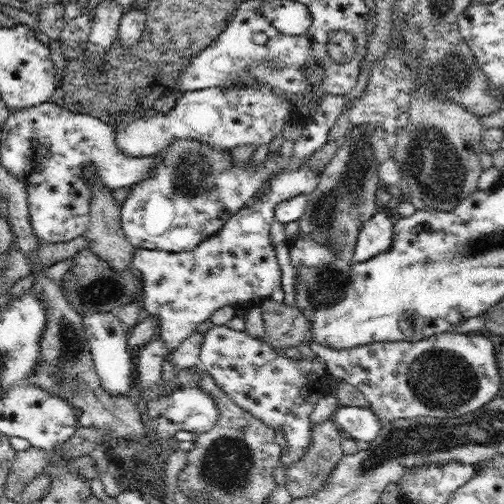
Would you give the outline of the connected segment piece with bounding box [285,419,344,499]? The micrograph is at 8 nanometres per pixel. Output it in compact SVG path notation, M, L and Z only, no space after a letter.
M333 419L316 424L312 431L312 443L304 456L290 464L285 470L285 487L293 499L304 498L313 495L328 480L330 473L343 457L341 438L343 434Z

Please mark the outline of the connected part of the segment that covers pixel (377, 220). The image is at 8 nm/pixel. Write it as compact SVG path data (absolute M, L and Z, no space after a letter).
M378 212L360 228L352 260L366 262L376 254L387 251L393 241L394 224L387 213Z

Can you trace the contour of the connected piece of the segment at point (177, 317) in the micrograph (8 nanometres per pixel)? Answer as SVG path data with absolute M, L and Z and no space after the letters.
M300 162L295 163L292 169L278 173L271 178L266 192L254 202L253 206L238 210L236 214L228 218L219 231L207 237L194 250L182 250L180 252L156 249L134 250L129 268L136 268L136 270L141 271L142 309L144 314L160 318L158 334L166 349L171 351L180 346L215 311L227 305L232 305L234 308L251 308L254 303L260 304L261 300L268 299L278 288L281 288L282 271L280 265L278 265L274 245L268 237L274 222L274 208L280 202L294 198L294 196L300 194L308 196L318 186L320 174L320 171L312 171L308 165L302 165Z

